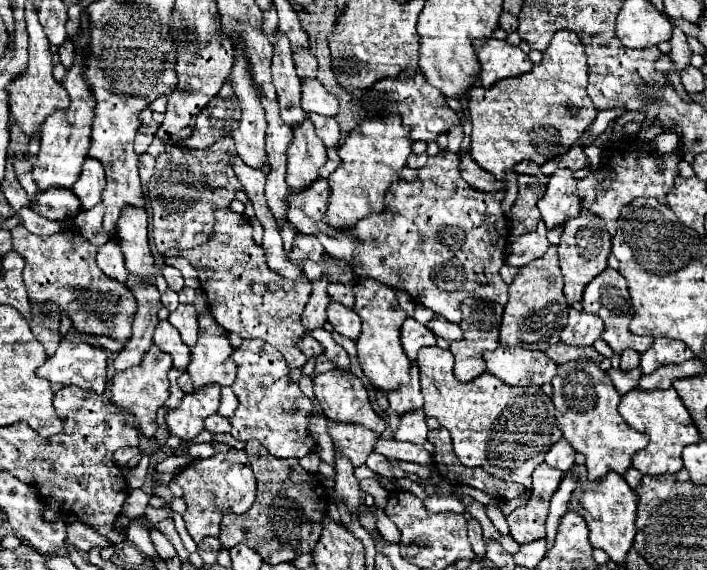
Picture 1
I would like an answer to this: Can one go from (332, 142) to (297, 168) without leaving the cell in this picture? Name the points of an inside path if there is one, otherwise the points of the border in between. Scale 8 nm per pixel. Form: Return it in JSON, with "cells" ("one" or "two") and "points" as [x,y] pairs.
{"cells":"two","points":[[307,117],[314,124],[318,138],[327,149]]}

